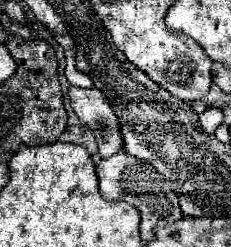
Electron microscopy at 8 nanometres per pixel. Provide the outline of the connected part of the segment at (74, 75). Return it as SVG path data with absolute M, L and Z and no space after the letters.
M73 47L65 52L66 67L65 76L71 85L81 88L90 88L93 86L93 81L87 74L80 72L75 67L75 53L77 48Z

